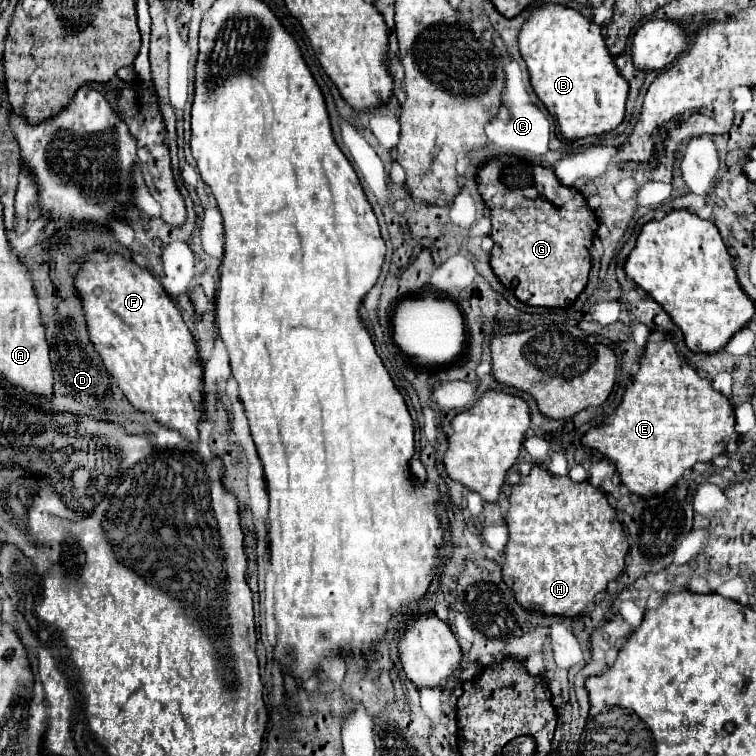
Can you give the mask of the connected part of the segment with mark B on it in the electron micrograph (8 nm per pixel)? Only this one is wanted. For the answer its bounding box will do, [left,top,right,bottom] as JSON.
[518,4,628,140]

